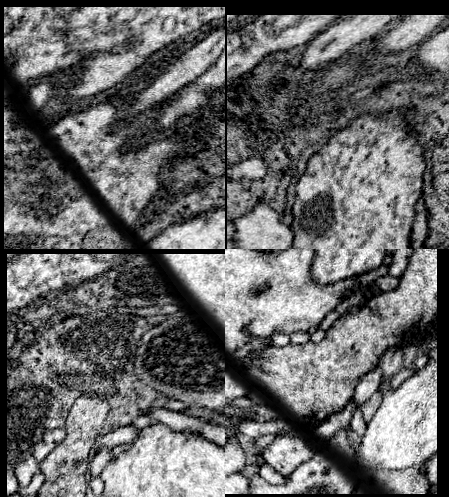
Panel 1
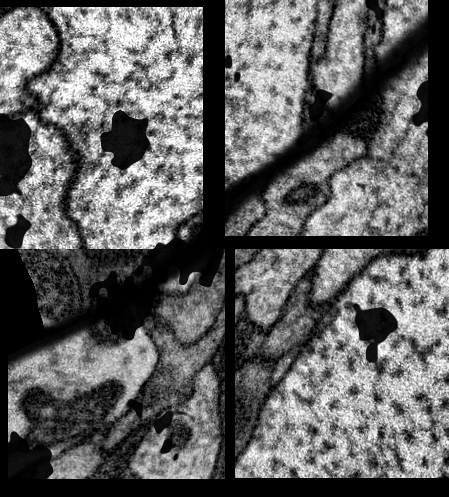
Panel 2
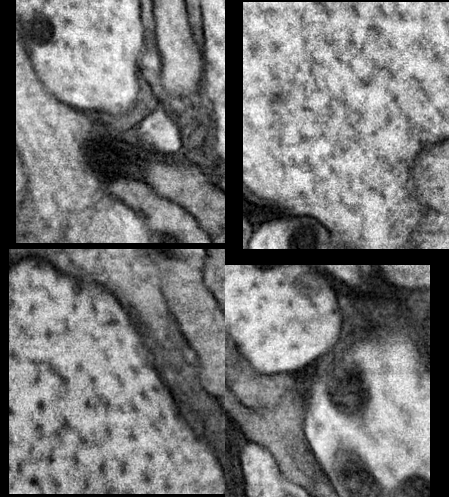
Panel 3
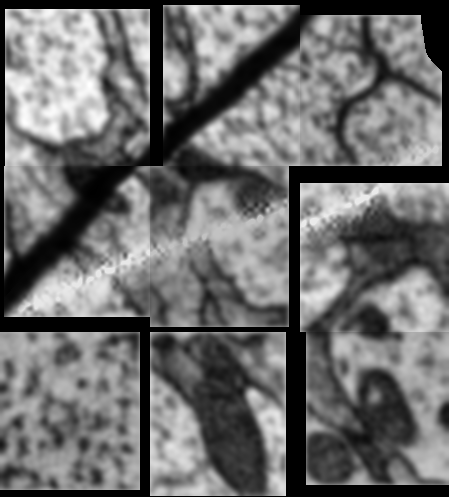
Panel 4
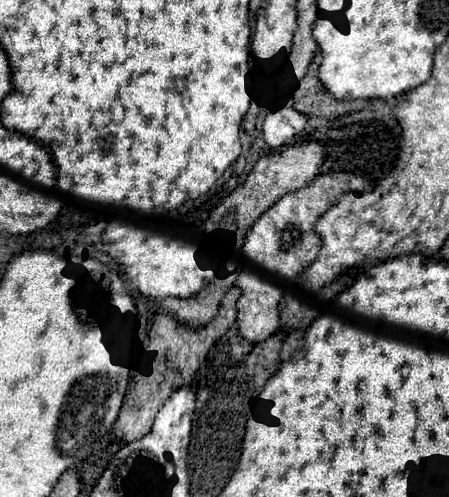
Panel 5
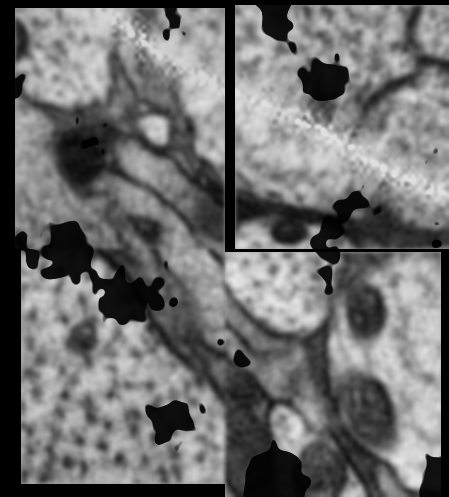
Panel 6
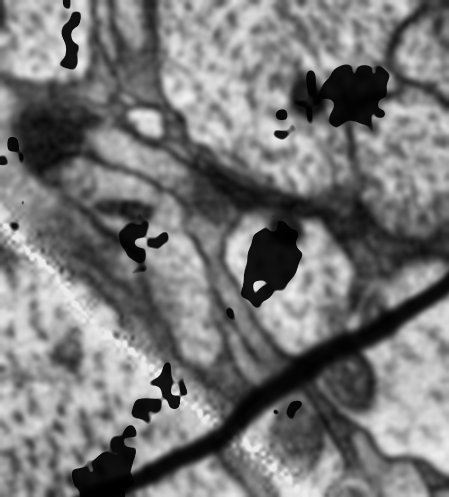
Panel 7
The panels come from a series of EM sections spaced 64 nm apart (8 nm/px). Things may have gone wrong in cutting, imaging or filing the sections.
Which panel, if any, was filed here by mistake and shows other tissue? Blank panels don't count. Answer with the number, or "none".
1

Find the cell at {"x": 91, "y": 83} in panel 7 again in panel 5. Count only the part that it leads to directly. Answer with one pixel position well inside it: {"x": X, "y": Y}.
{"x": 308, "y": 101}

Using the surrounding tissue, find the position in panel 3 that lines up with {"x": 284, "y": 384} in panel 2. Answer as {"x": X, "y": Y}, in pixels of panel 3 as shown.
{"x": 201, "y": 454}

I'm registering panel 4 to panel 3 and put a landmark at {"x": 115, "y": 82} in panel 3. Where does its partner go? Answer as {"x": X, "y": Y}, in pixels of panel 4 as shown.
{"x": 88, "y": 108}

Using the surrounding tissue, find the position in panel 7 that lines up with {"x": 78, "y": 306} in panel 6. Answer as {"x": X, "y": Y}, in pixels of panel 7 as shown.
{"x": 58, "y": 323}

